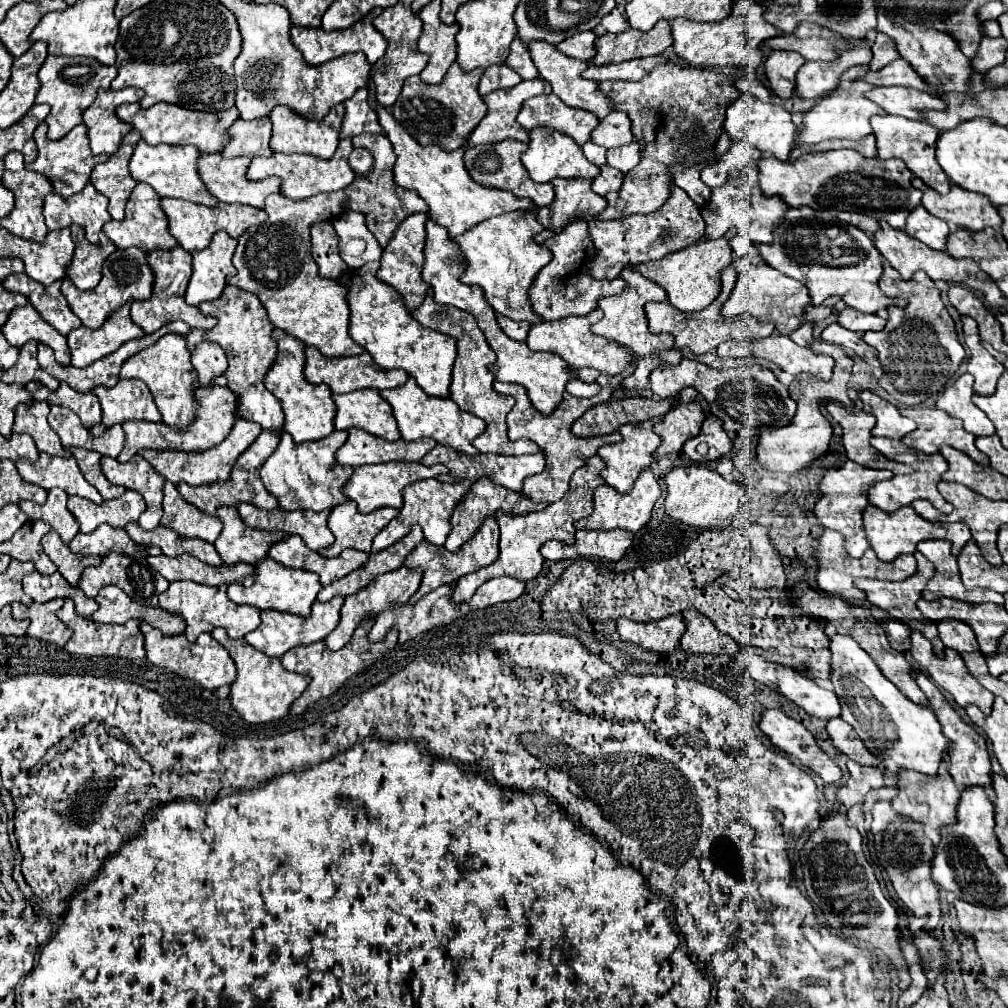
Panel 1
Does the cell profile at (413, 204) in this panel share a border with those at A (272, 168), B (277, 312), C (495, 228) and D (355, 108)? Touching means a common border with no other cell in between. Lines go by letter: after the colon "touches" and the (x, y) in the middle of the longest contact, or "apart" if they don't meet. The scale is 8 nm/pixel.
A: touches (350, 182)
B: touches (345, 199)
C: apart
D: touches (367, 132)

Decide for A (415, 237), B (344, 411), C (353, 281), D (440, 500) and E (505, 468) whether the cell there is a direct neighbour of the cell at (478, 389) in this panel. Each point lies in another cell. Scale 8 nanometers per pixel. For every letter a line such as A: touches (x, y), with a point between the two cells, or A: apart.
A: touches (421, 301)
B: apart
C: touches (448, 335)
D: apart
E: touches (508, 454)

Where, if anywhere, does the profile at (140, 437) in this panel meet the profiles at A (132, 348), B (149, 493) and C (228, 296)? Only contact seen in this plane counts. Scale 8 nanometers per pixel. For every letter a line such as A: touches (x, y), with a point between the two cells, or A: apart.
A: apart
B: touches (128, 460)
C: touches (236, 397)

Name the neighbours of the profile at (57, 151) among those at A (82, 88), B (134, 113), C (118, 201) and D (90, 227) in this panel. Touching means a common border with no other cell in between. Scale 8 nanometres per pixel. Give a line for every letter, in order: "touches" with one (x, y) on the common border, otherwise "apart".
A: touches (61, 137)
B: apart
C: touches (94, 167)
D: touches (71, 195)

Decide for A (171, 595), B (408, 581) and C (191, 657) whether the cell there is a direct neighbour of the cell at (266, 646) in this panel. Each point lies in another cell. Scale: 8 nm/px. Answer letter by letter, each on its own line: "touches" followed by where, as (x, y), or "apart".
A: touches (256, 628)
B: touches (338, 620)
C: apart

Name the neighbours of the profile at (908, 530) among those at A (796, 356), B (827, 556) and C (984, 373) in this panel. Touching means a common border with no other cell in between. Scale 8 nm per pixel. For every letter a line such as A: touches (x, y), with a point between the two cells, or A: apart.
A: apart
B: touches (887, 561)
C: apart

